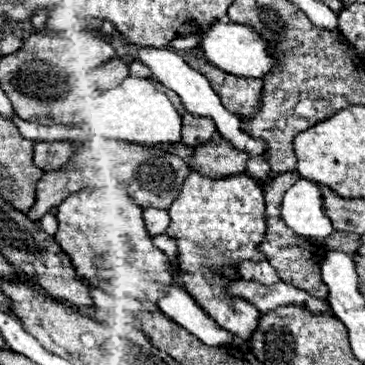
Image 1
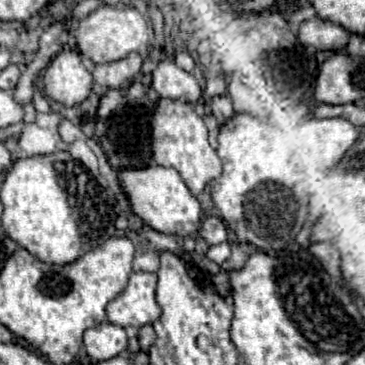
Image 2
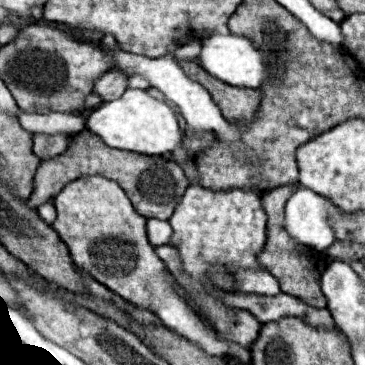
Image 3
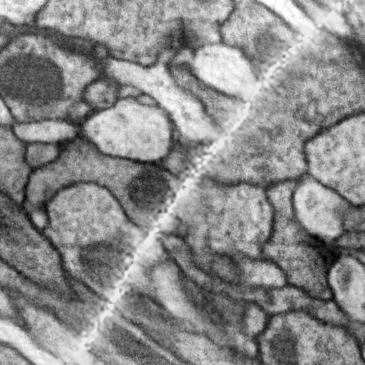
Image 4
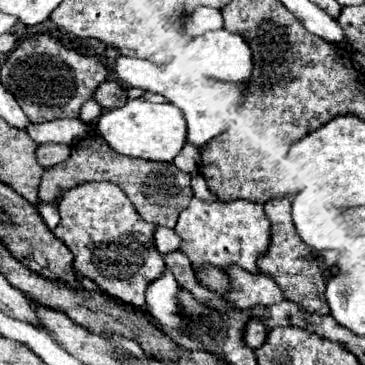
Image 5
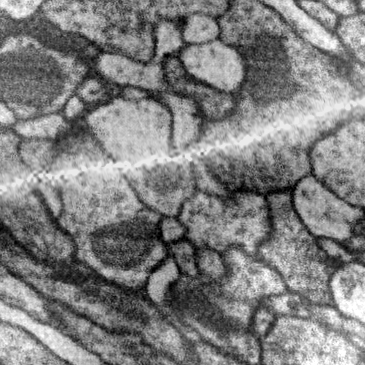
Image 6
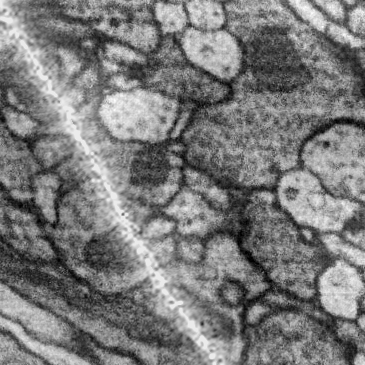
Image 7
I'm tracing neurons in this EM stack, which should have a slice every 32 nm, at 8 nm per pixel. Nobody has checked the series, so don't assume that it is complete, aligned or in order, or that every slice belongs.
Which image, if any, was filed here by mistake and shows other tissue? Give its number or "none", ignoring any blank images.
2

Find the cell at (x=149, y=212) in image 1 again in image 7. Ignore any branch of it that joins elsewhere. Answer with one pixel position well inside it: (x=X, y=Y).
(x=158, y=227)

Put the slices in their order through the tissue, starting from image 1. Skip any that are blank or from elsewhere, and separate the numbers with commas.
1, 3, 4, 5, 6, 7

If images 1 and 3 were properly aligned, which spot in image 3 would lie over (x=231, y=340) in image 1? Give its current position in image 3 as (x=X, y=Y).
(x=232, y=351)

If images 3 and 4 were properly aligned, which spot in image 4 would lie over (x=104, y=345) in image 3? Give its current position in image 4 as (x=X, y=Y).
(x=108, y=334)

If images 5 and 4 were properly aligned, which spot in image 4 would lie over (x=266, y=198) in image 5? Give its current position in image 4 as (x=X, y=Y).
(x=267, y=183)

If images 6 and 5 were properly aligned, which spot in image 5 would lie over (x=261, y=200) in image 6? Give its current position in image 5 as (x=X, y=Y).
(x=258, y=210)

